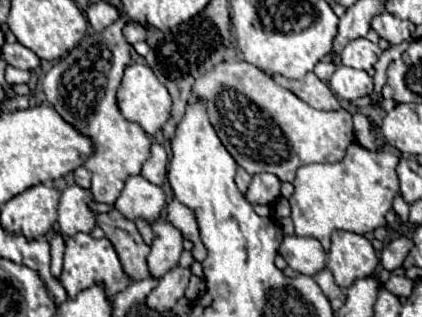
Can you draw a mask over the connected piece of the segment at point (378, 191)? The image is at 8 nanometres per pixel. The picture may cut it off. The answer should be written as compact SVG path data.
M351 143L343 161L301 167L293 181L295 193L289 199L295 235L313 237L327 251L335 229L365 235L377 227L385 227L385 213L391 209L393 197L399 193L399 179L395 173L397 163L399 157L391 153L389 147L371 153L359 143Z

